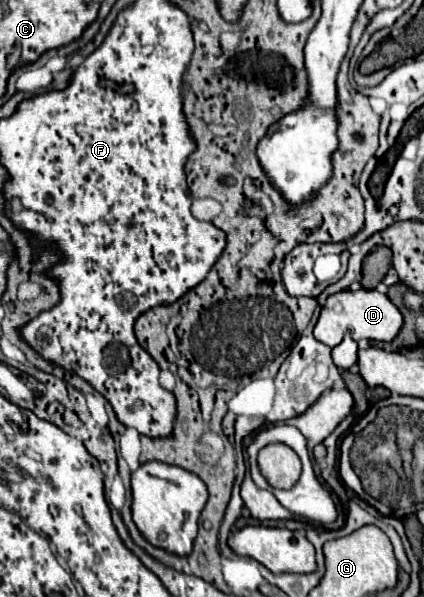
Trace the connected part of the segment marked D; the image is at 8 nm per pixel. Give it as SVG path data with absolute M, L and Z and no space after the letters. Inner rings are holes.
M346 290L330 296L320 312L320 318L314 326L314 338L326 346L338 346L346 334L352 334L352 338L358 340L380 340L380 342L392 342L396 334L402 328L402 314L400 310L388 300L386 294L378 290L364 290L358 292Z

